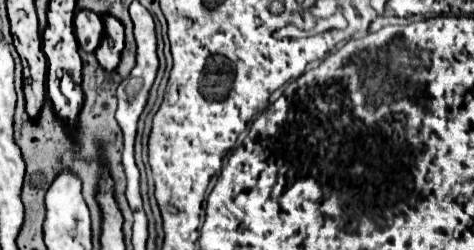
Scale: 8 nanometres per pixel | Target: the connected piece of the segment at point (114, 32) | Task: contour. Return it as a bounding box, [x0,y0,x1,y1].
[96,16,124,72]

